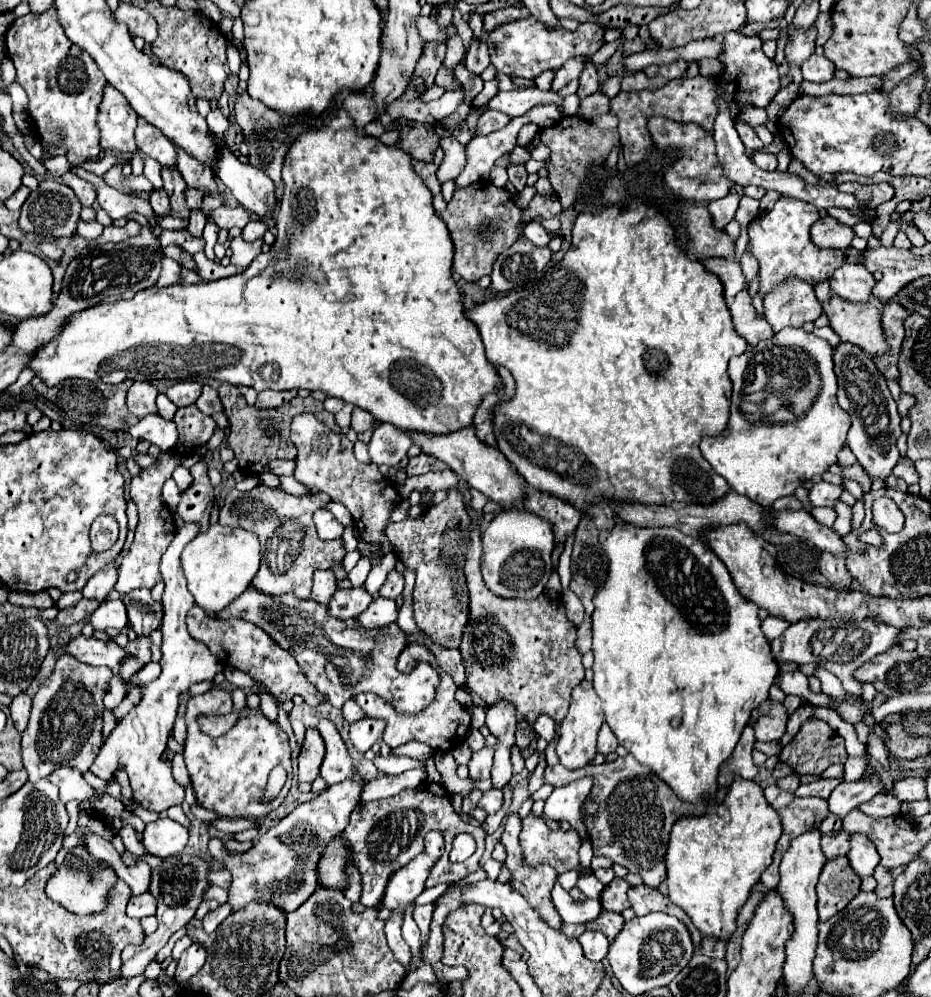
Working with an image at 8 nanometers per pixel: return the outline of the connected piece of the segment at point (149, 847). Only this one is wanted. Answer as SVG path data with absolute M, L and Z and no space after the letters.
M160 817L154 823L146 825L142 843L150 855L166 859L184 851L188 843L188 831L180 823L168 817Z

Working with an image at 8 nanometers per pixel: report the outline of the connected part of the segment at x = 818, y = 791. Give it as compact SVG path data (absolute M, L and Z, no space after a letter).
M816 779L808 785L800 785L796 789L796 795L798 797L822 797L822 799L828 799L828 795L834 791L834 787L838 785L840 781L838 779Z

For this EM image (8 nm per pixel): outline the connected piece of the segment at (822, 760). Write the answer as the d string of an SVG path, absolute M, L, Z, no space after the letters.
M810 719L800 727L794 741L782 749L780 763L786 763L796 773L820 777L826 767L844 763L846 757L844 739L824 721Z

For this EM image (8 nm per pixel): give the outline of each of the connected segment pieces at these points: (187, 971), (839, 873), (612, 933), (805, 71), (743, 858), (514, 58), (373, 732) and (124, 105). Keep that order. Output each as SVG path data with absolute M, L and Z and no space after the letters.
M192 943L192 947L188 947L180 961L178 961L178 969L176 969L176 979L178 981L186 981L190 979L194 973L198 973L202 969L206 961L206 949L200 943Z
M840 855L836 859L830 859L822 873L820 881L816 885L818 895L818 919L828 921L832 915L842 911L860 891L860 877L852 871L848 857Z
M602 911L600 919L586 923L586 929L602 931L610 941L620 933L622 927L624 927L624 917L620 913L610 913L610 911Z
M812 55L810 59L806 59L800 67L804 81L812 81L812 83L824 83L830 81L834 77L834 67L832 61L820 55Z
M736 775L726 799L714 813L684 817L674 823L666 851L670 901L688 913L702 935L730 939L736 929L738 911L750 897L750 889L760 879L760 873L772 863L780 835L780 817L764 799L762 787Z
M530 15L526 19L516 19L512 23L506 23L504 27L496 27L496 29L488 31L486 43L490 49L490 63L496 67L496 71L506 73L510 77L534 79L542 71L560 69L562 63L566 63L576 56L592 56L603 46L605 41L604 31L596 23L580 23L578 28L572 32L560 25L554 28L548 27Z
M364 717L364 719L350 725L350 739L360 753L366 753L382 737L382 733L384 733L382 719Z
M104 85L104 99L100 103L100 117L96 121L100 129L100 147L114 153L136 151L134 131L138 118L120 91L116 91L112 85Z

